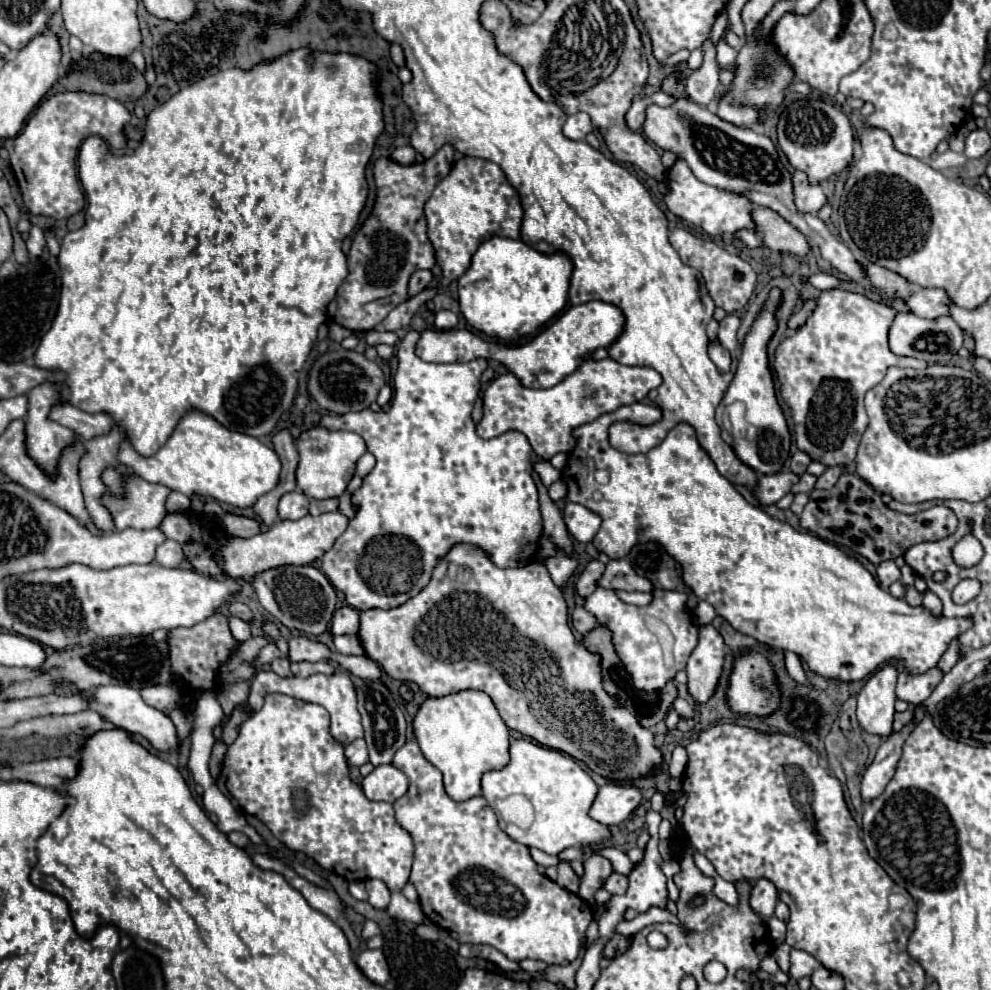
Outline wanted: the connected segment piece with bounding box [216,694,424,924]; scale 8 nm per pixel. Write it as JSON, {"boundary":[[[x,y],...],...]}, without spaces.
{"boundary":[[[284,694],[266,696],[264,708],[242,722],[238,740],[234,740],[234,744],[226,750],[216,784],[236,810],[262,820],[286,848],[304,852],[324,870],[336,872],[348,882],[366,878],[384,880],[392,890],[388,914],[396,920],[422,924],[424,914],[420,904],[408,902],[400,892],[408,882],[414,858],[412,836],[396,822],[392,804],[368,800],[362,788],[350,780],[344,748],[330,736],[330,716],[322,706]]]}

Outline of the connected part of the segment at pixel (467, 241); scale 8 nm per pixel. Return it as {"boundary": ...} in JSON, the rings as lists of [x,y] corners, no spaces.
{"boundary":[[[462,156],[454,162],[450,174],[434,188],[430,200],[426,200],[424,204],[424,214],[428,220],[428,238],[434,246],[436,252],[436,262],[442,268],[442,280],[436,288],[432,288],[432,296],[442,288],[448,286],[452,280],[458,280],[466,268],[470,268],[470,260],[472,254],[476,252],[476,248],[488,240],[490,236],[508,236],[508,238],[520,238],[520,224],[522,224],[522,202],[518,192],[508,184],[502,168],[498,164],[494,164],[492,160],[484,160],[484,158],[472,158],[472,156]]]}

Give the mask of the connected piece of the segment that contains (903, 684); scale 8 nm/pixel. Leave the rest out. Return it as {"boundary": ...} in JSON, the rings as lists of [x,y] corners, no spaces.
{"boundary":[[[932,668],[924,674],[918,674],[918,676],[910,676],[910,674],[900,672],[896,696],[908,704],[920,704],[932,694],[932,690],[936,688],[936,684],[940,680],[942,680],[940,668]]]}

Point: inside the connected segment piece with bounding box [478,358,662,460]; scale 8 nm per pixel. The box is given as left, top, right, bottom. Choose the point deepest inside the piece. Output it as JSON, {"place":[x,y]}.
{"place":[549,417]}

